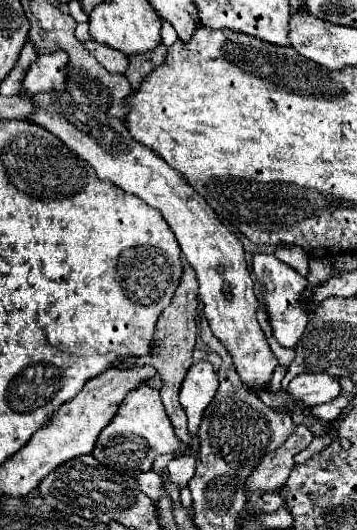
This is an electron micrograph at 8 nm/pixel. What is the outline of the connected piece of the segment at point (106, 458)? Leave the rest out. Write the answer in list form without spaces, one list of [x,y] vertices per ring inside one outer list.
[[[141,385],[125,399],[121,401],[115,417],[109,421],[109,425],[99,433],[93,457],[117,473],[137,477],[143,471],[149,471],[153,467],[155,457],[165,453],[179,451],[181,445],[177,445],[177,437],[173,437],[173,427],[169,425],[169,417],[165,415],[165,409],[159,399],[159,391],[151,389],[149,385]]]

